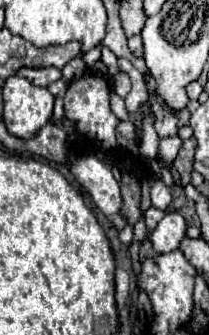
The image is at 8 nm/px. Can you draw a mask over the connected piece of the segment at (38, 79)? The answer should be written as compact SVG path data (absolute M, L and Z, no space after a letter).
M22 68L16 74L32 82L34 86L44 86L44 88L62 76L58 68Z

